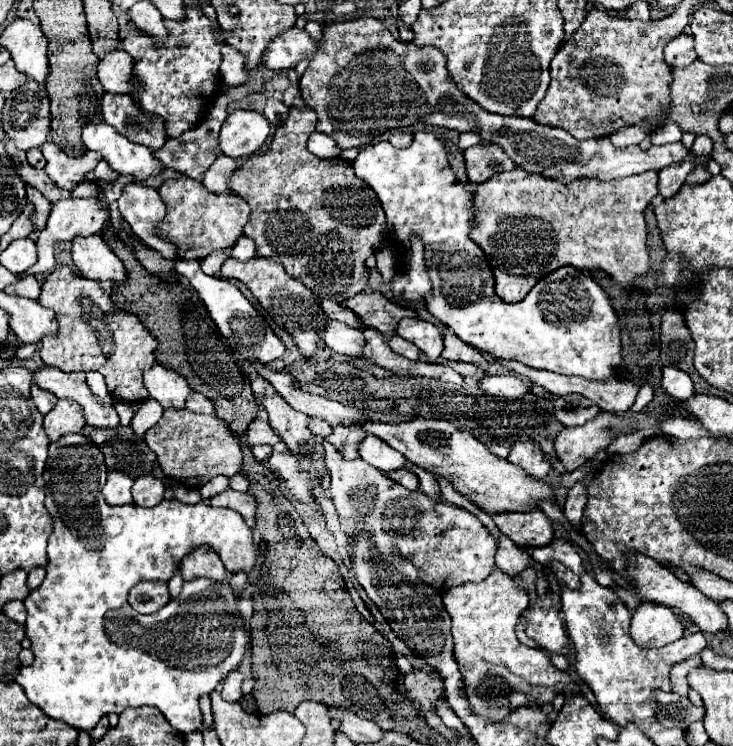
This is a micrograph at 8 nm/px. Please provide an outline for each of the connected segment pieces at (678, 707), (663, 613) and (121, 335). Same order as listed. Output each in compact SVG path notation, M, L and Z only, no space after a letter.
M654 690L652 696L656 700L656 720L666 728L686 730L694 720L704 718L704 708L696 708L686 696L662 690Z
M640 602L632 614L630 638L642 648L658 648L682 638L682 624L670 608Z
M60 266L54 274L48 274L38 302L52 308L60 324L56 338L44 338L40 342L40 356L46 366L62 372L98 370L106 378L112 396L126 402L142 402L148 398L142 372L156 364L156 340L134 314L118 308L96 280L70 274L70 268Z

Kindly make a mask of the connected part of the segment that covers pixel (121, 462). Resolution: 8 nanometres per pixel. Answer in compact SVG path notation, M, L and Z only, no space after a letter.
M86 424L82 434L102 450L108 470L116 470L132 478L154 474L156 454L148 448L146 440L132 430L132 426L94 428Z

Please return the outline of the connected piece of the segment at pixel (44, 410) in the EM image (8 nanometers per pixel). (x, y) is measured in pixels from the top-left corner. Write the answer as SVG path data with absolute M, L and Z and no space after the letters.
M32 386L32 400L34 400L34 404L42 416L48 414L52 410L52 406L58 402L58 398L54 394L50 394L38 386Z

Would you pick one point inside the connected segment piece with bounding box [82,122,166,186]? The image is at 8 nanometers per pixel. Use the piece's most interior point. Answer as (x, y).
(128, 159)

